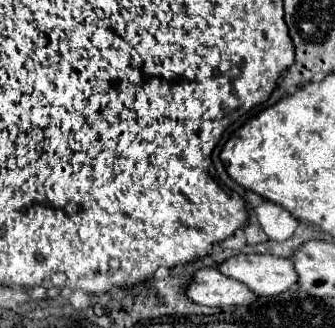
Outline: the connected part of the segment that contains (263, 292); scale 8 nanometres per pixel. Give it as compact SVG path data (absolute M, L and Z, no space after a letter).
M235 255L217 267L223 275L245 283L261 297L273 297L297 285L293 261L273 255Z

